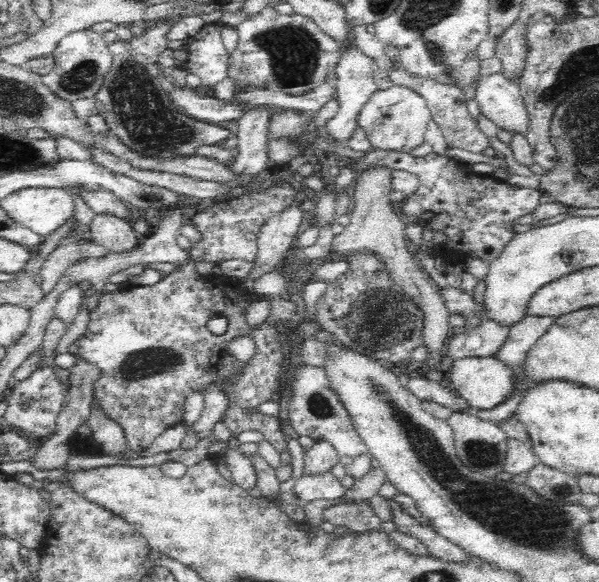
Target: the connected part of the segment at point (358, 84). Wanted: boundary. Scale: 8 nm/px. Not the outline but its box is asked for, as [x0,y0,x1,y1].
[326,47,378,146]

